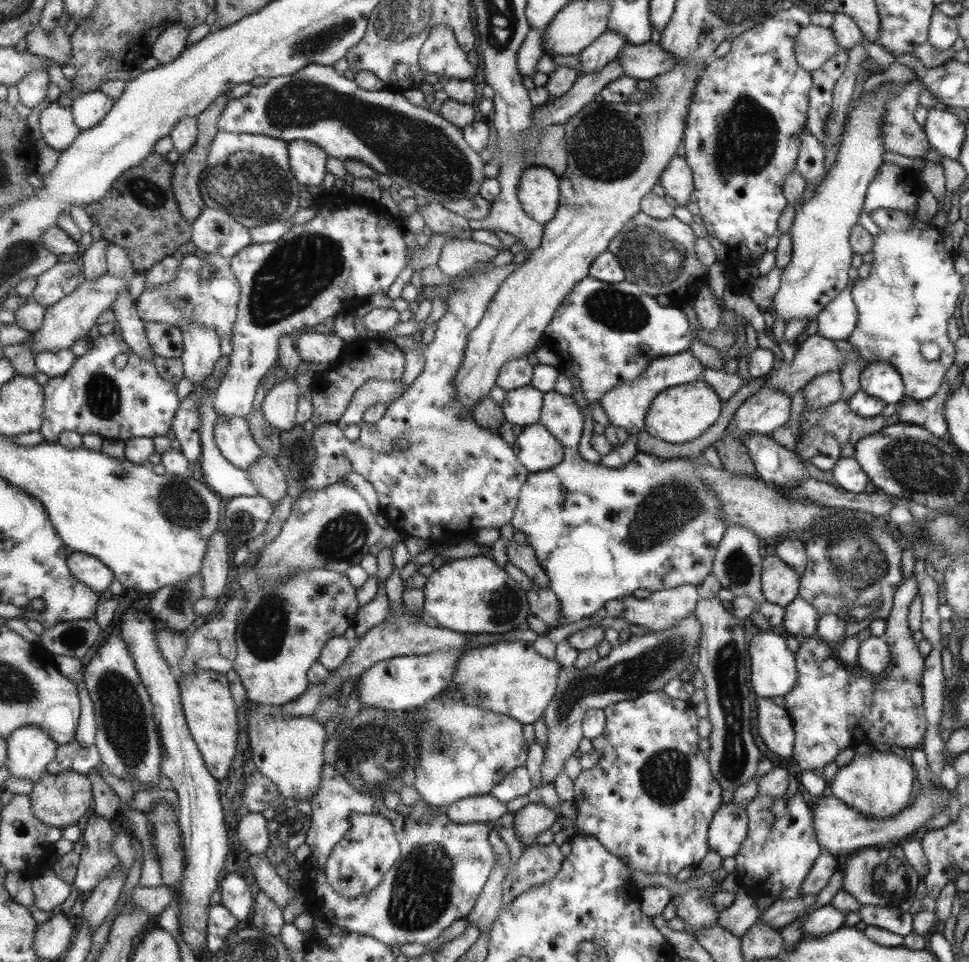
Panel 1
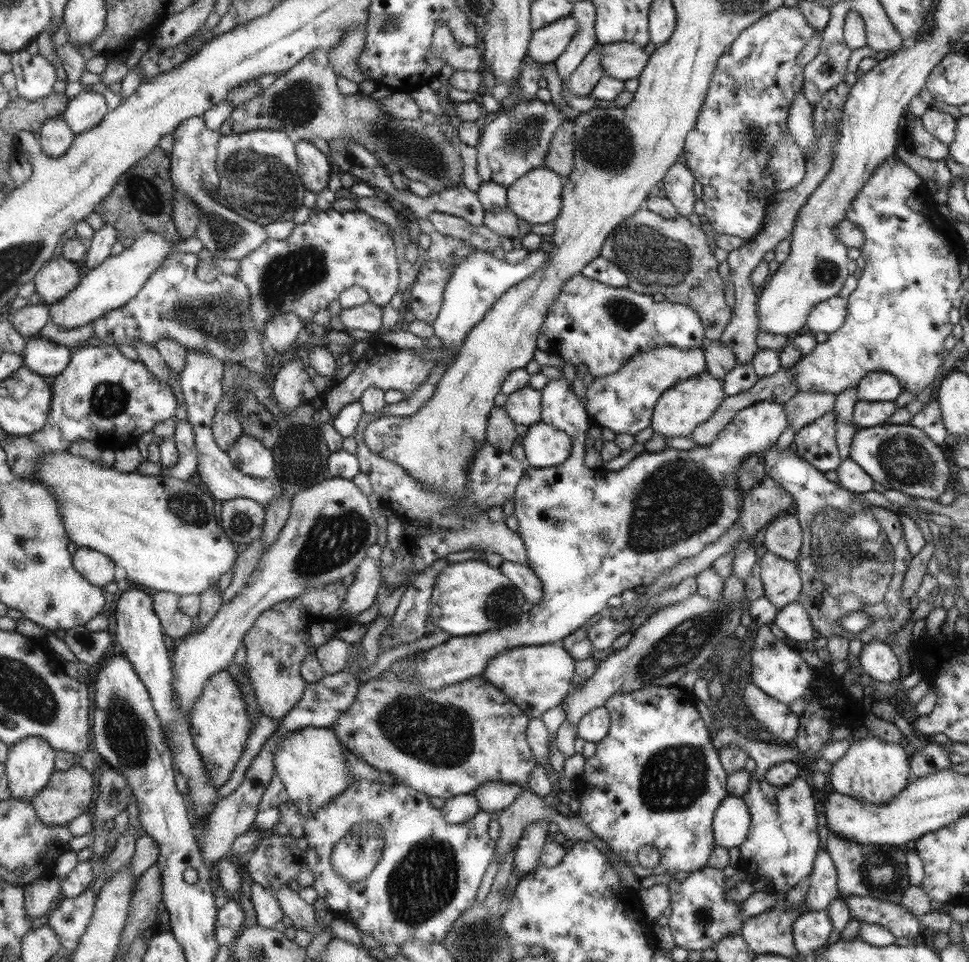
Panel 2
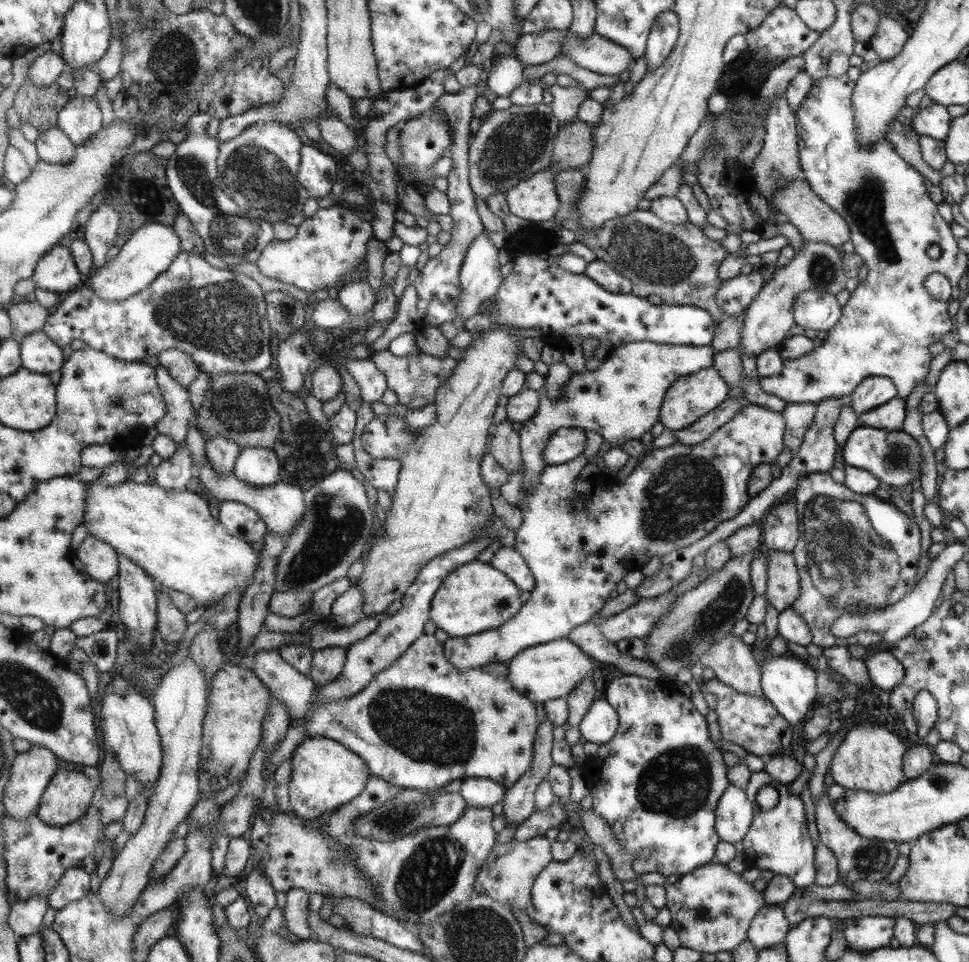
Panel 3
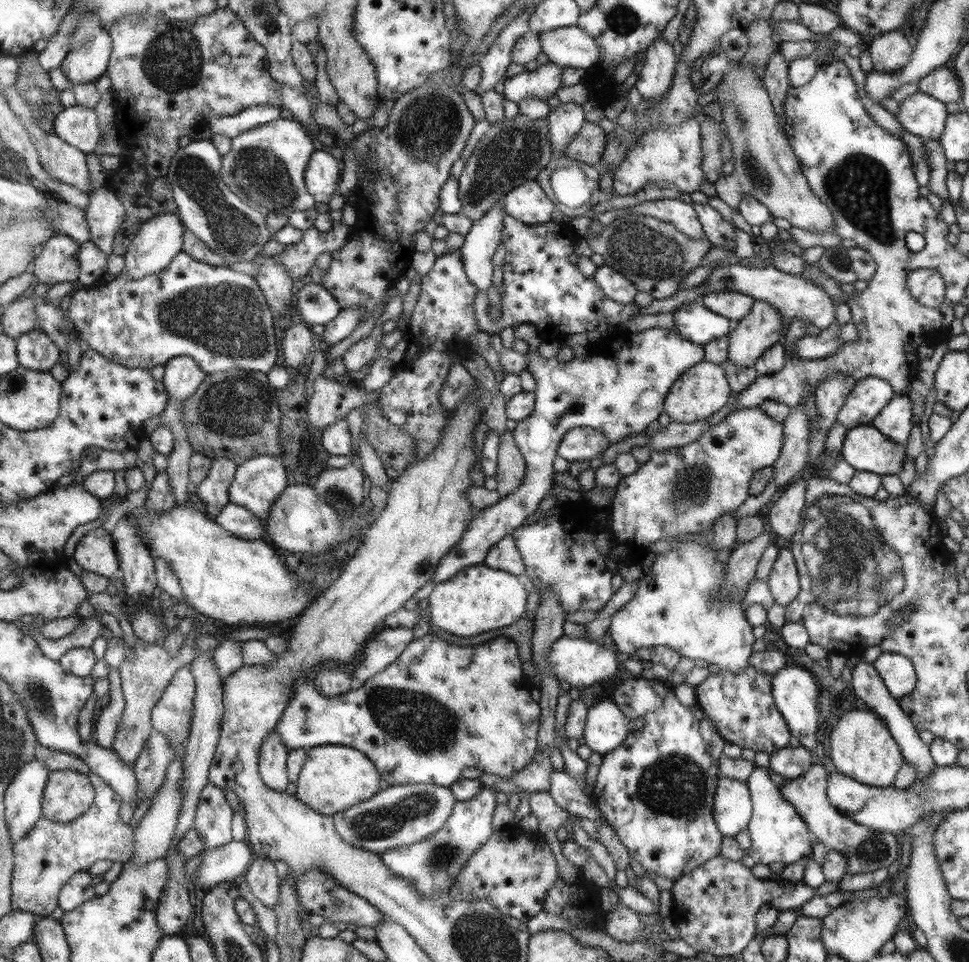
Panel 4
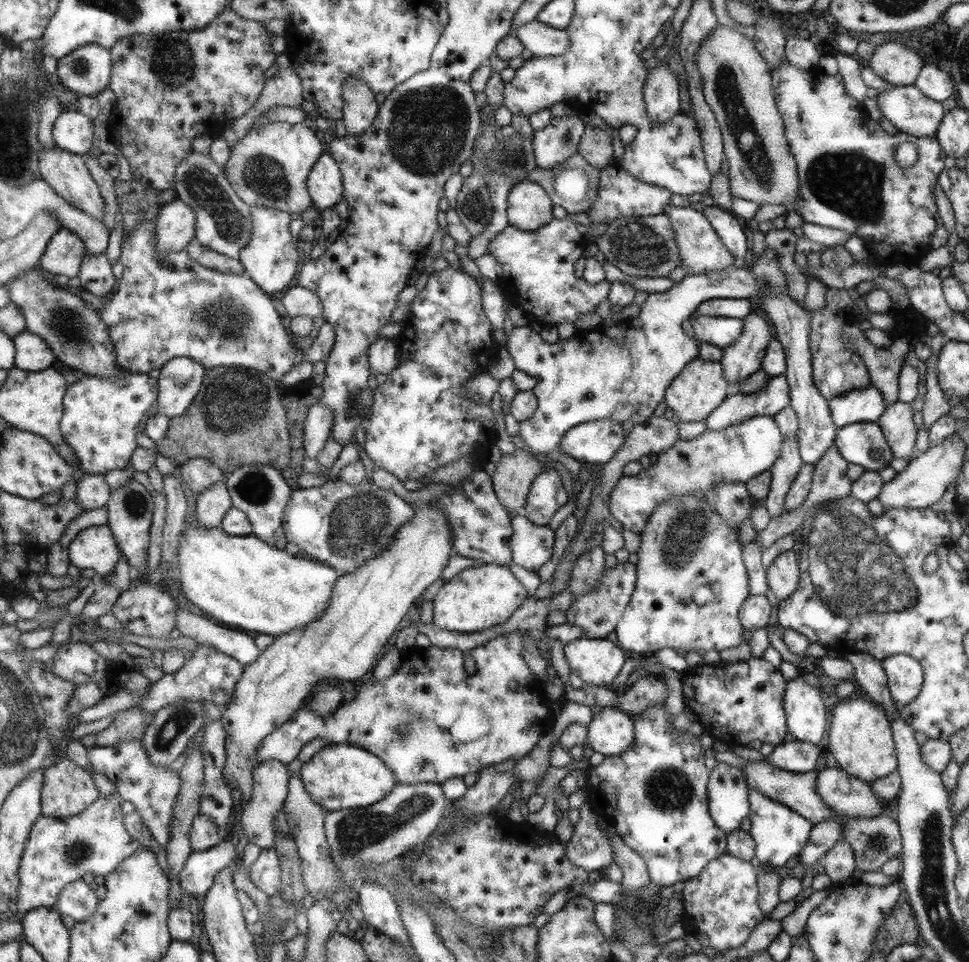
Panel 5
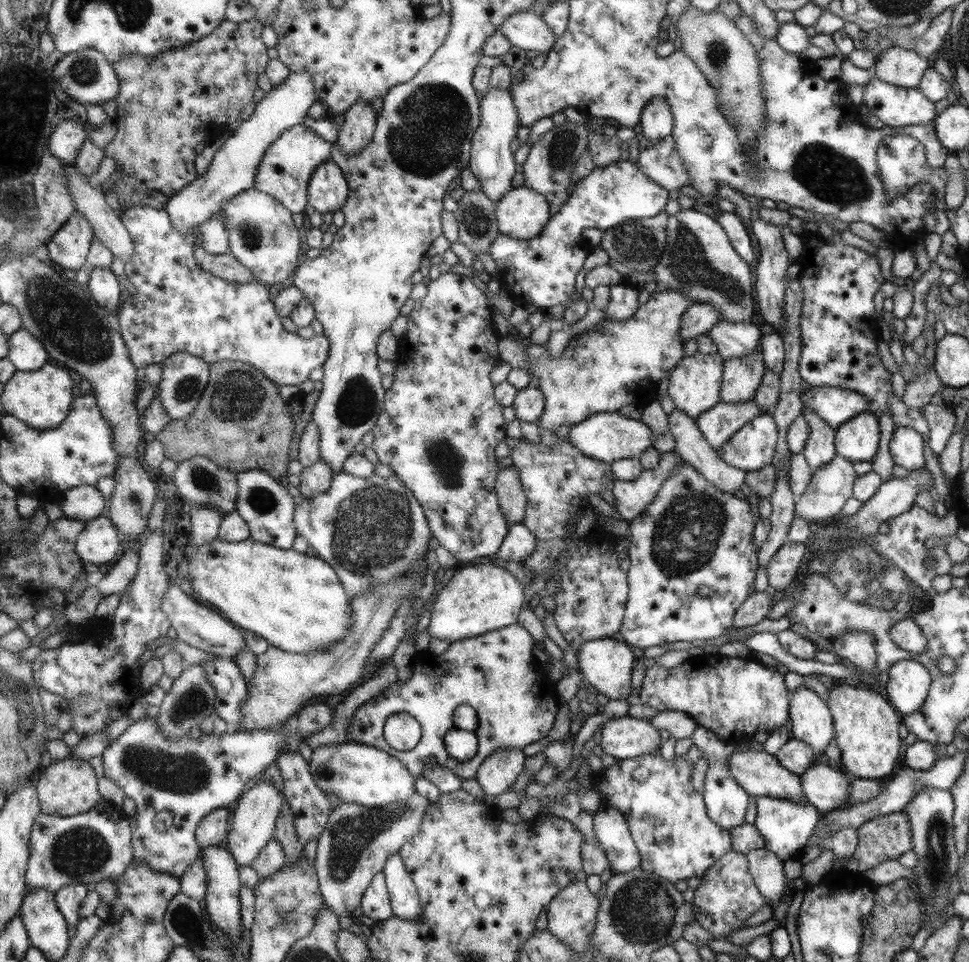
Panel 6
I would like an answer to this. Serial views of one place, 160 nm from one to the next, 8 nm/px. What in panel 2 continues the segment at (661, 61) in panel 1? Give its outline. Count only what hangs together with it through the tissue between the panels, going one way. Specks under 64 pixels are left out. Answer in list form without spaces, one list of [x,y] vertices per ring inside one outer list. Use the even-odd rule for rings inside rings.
[[[622,41],[601,46],[599,64],[605,76],[622,81],[631,80],[642,74],[648,64],[648,55],[643,47]]]

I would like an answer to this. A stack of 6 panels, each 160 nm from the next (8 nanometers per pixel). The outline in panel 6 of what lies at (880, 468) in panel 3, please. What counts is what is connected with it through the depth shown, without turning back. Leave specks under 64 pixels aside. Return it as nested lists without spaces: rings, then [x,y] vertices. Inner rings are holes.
[[[861,413],[836,429],[836,455],[848,462],[870,462],[880,443],[880,422],[872,413]]]

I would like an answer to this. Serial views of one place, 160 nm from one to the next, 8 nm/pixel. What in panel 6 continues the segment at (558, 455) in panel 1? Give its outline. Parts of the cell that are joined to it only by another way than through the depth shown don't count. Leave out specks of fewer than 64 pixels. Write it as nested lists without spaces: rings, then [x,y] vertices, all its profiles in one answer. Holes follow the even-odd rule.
[[[621,412],[598,413],[581,420],[577,425],[571,425],[571,430],[567,432],[567,441],[573,448],[585,454],[585,457],[607,465],[620,459],[637,457],[653,444],[649,426],[643,425],[641,420],[631,420]]]

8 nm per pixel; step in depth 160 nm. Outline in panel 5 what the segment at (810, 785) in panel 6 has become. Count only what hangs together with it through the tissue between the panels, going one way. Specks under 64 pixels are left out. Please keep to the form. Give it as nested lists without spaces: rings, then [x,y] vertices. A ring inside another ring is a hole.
[[[824,768],[816,772],[816,788],[821,800],[834,812],[850,818],[875,818],[887,803],[878,797],[869,782],[857,780],[845,771]]]

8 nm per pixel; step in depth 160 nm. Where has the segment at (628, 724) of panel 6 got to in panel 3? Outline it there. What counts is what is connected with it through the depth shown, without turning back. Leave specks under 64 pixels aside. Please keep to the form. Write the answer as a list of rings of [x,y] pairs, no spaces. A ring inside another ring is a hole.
[[[605,699],[594,700],[576,726],[583,740],[601,745],[615,734],[618,716]]]

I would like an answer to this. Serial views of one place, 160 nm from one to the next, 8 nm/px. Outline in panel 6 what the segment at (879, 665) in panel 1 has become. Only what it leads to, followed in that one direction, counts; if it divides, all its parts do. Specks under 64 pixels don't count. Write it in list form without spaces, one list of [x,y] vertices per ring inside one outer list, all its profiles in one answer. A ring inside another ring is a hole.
[[[897,660],[883,675],[889,704],[902,715],[918,710],[927,698],[932,679],[928,670],[914,660]]]

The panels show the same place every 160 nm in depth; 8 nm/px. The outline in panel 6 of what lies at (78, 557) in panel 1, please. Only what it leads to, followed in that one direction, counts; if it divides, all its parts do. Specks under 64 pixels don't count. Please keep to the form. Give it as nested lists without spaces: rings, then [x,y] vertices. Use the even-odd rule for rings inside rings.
[[[99,516],[89,521],[76,543],[77,554],[85,564],[103,566],[117,558],[122,535],[111,518]]]

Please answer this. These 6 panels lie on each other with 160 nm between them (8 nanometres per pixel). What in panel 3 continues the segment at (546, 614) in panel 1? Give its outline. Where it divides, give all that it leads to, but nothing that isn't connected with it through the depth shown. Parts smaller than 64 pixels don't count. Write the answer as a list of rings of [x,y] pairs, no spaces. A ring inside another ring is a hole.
[[[501,546],[488,563],[503,572],[523,592],[534,590],[535,577],[515,548]]]

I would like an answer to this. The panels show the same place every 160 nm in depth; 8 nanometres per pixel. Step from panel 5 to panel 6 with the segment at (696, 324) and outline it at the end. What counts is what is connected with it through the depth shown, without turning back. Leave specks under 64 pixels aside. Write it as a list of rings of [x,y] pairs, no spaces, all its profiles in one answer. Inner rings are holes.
[[[719,319],[708,330],[708,337],[711,342],[716,346],[717,353],[719,353],[723,359],[731,357],[740,357],[750,355],[753,351],[759,349],[760,336],[759,329],[750,322],[729,322],[725,319]]]

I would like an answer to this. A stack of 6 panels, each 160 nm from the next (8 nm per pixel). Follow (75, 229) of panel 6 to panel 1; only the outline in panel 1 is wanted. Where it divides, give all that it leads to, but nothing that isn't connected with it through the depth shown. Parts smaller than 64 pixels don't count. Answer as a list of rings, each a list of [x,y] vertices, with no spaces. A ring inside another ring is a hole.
[[[57,263],[38,276],[32,299],[48,308],[73,294],[85,281],[84,271],[77,264]]]

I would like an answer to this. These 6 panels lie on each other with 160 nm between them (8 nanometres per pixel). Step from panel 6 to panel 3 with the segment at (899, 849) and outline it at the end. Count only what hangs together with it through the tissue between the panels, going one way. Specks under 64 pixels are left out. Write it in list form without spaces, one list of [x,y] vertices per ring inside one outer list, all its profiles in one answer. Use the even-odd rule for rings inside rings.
[[[825,790],[822,791],[819,801],[814,808],[814,817],[818,840],[823,843],[834,854],[837,862],[839,882],[843,885],[864,880],[868,883],[879,883],[889,875],[891,869],[898,859],[895,843],[887,840],[877,840],[876,838],[865,838],[853,832],[838,816],[835,814],[829,799],[826,797]]]

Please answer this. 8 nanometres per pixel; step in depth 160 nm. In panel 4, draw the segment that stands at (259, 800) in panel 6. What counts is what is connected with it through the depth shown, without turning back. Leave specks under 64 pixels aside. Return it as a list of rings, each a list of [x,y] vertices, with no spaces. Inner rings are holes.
[[[275,730],[269,733],[260,752],[260,773],[269,788],[277,792],[283,793],[291,782],[288,773],[289,751],[290,748]]]

